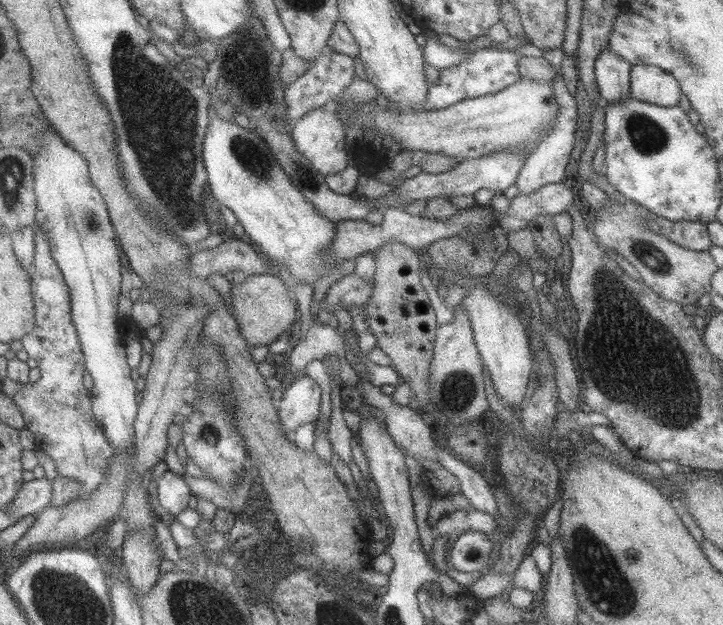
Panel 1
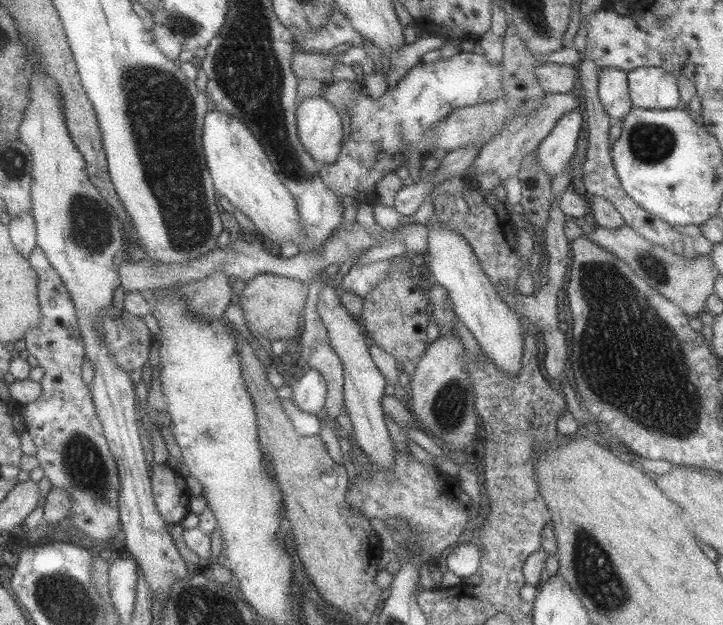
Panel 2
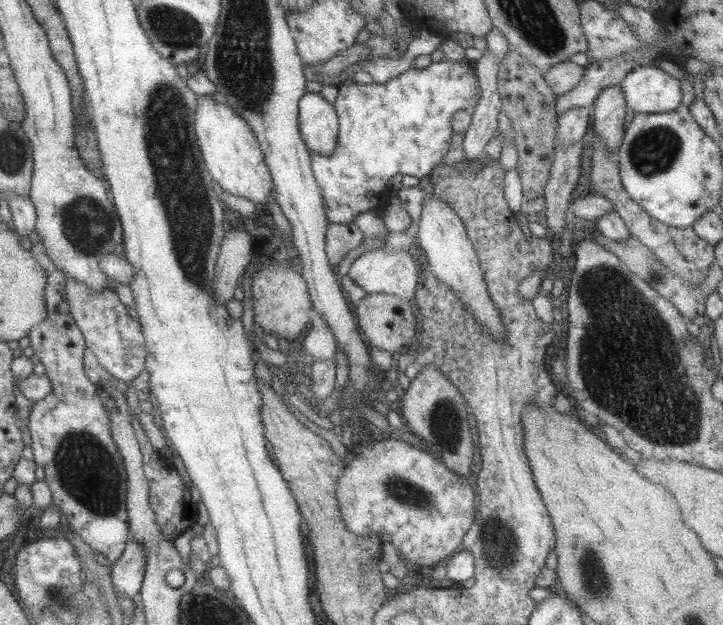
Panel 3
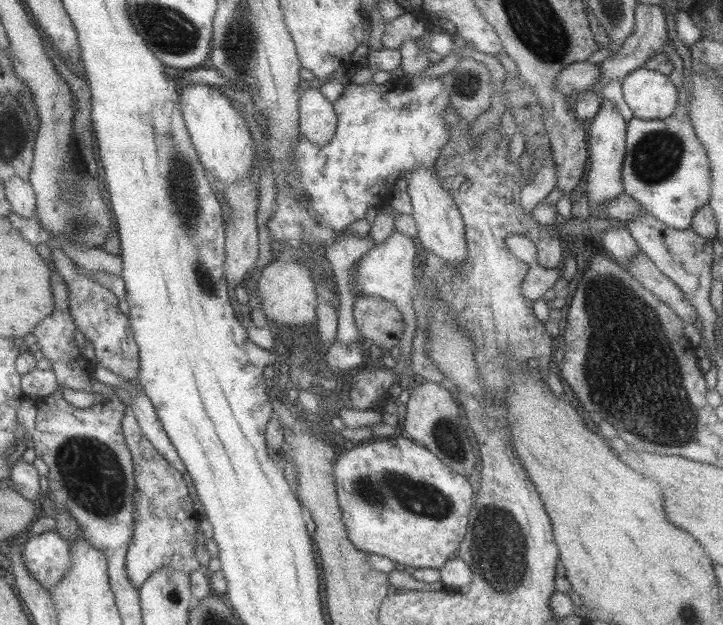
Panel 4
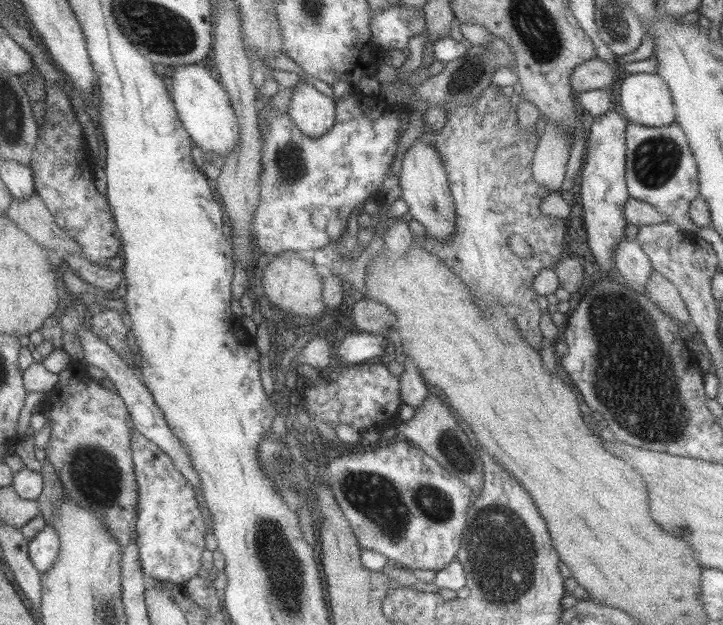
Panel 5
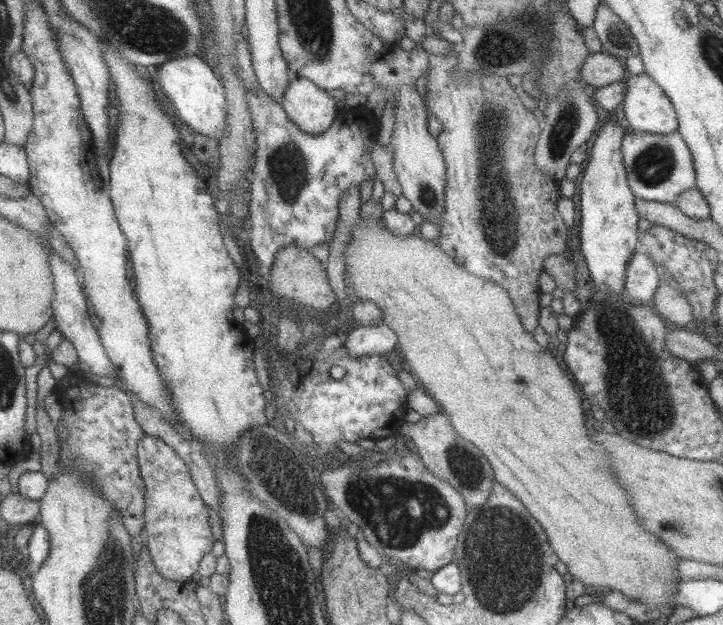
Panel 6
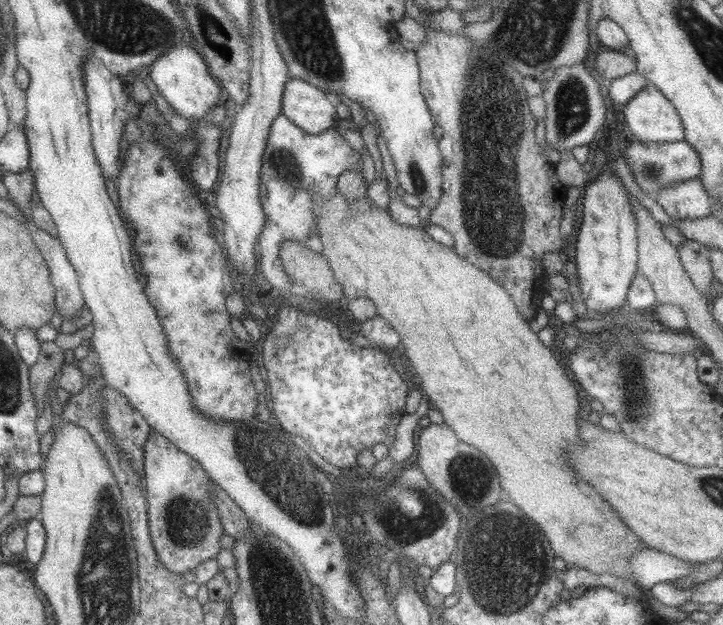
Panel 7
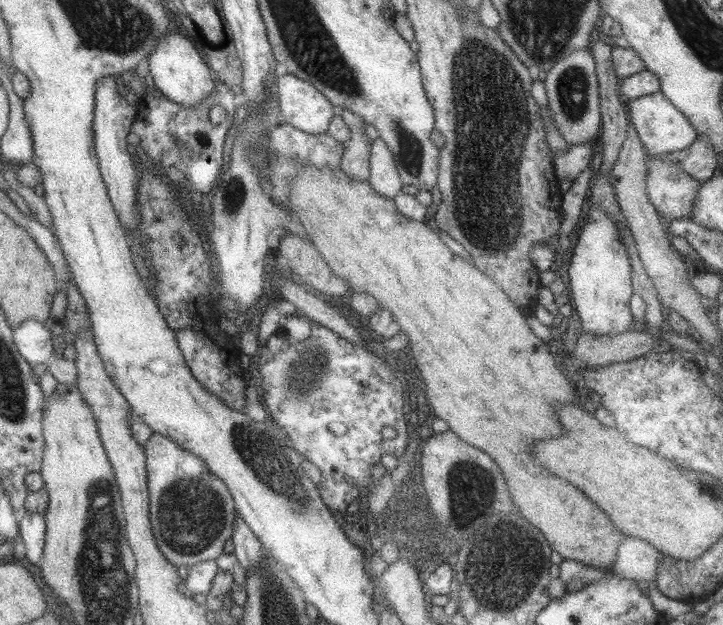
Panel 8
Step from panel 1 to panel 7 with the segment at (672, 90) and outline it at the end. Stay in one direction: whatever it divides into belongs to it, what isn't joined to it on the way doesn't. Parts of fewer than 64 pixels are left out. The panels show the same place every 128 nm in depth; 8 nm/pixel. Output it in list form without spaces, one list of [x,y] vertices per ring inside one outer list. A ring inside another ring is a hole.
[[[649,83],[620,107],[632,139],[641,142],[681,142],[683,125],[675,108]]]

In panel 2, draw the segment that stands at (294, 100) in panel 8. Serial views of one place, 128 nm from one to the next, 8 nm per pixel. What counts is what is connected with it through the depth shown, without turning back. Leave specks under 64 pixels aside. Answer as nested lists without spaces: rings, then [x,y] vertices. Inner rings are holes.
[[[323,97],[300,100],[296,108],[298,140],[318,164],[333,164],[342,142],[341,118]]]

